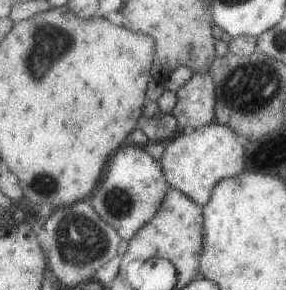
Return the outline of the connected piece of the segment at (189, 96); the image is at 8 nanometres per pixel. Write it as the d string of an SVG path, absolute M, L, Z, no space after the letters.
M211 72L193 73L193 77L177 90L173 116L179 131L197 130L215 122L216 87Z

